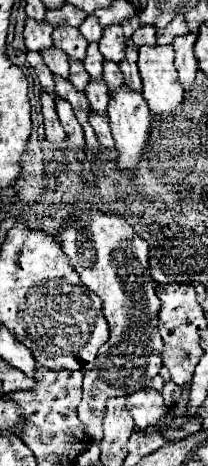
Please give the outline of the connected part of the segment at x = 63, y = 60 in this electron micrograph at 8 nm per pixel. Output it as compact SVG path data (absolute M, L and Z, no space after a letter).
M48 47L48 49L40 51L40 55L42 55L44 63L48 65L48 69L50 69L52 73L68 79L68 67L70 67L70 65L68 65L68 55L66 55L64 51L60 51L60 49L56 49L56 47Z

